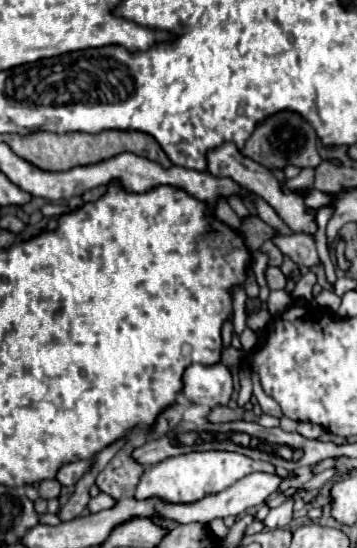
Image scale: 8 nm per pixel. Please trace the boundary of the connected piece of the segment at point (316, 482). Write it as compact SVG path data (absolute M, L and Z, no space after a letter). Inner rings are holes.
M334 467L320 472L316 474L309 482L307 482L305 486L302 485L301 487L299 487L294 495L296 495L304 489L308 492L320 489L323 485L330 481L334 477L334 475Z

